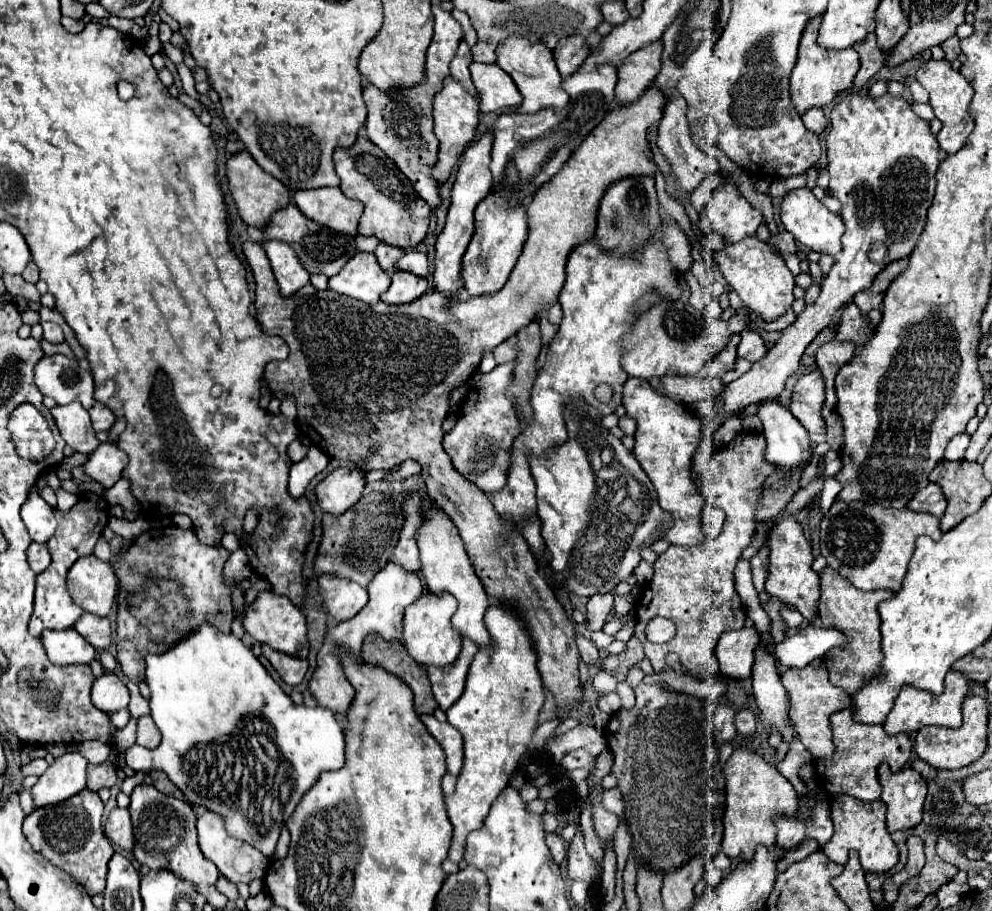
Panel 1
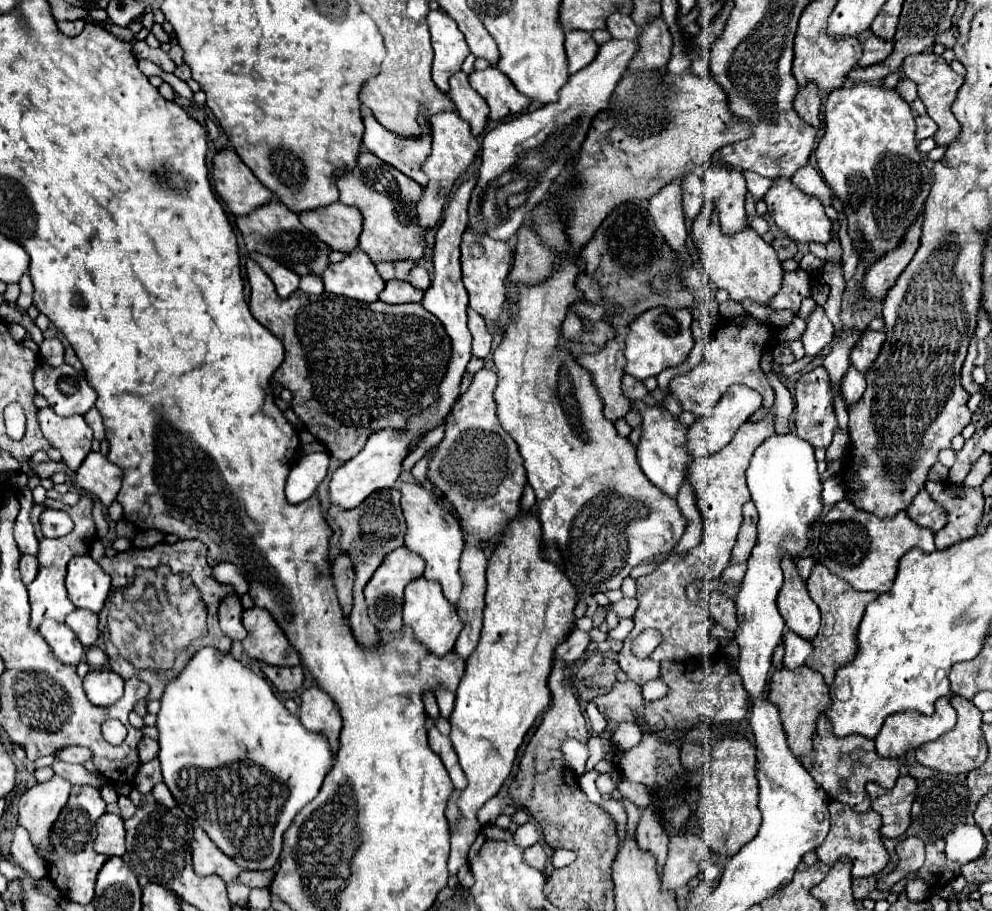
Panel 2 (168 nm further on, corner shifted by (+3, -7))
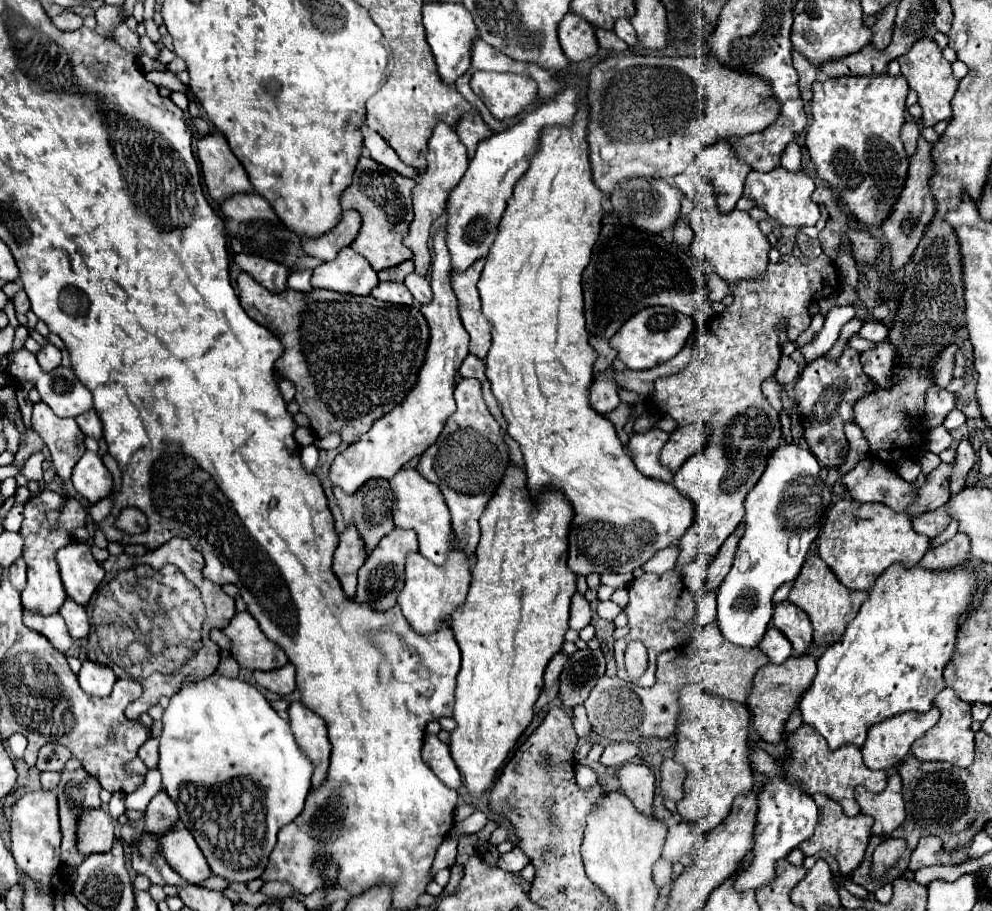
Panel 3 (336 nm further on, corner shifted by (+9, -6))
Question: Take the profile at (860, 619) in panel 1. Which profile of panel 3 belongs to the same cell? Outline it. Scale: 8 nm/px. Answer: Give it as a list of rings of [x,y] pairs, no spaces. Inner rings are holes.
[[[809,555],[805,559],[801,575],[795,579],[793,589],[787,597],[787,601],[795,603],[809,615],[813,629],[815,629],[813,641],[817,647],[827,647],[827,641],[835,643],[841,637],[841,633],[845,631],[847,623],[857,615],[857,611],[865,599],[867,599],[867,591],[853,591],[853,589],[847,589],[845,585],[841,585],[841,581],[835,577],[835,573],[829,569],[829,565],[819,555]]]

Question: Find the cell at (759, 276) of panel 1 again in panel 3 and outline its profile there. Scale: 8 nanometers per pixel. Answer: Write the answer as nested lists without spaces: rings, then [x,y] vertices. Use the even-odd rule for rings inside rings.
[[[703,179],[697,185],[697,193],[693,199],[693,211],[689,213],[689,225],[695,233],[691,243],[691,253],[695,259],[707,259],[713,263],[717,275],[727,283],[737,283],[741,279],[755,279],[765,273],[765,267],[769,263],[767,251],[771,249],[767,237],[759,229],[759,221],[751,219],[747,211],[733,209],[727,213],[721,213],[717,209],[715,191],[713,185]]]

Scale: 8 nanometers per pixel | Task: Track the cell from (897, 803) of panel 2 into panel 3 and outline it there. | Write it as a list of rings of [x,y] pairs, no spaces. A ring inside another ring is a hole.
[[[897,773],[889,775],[885,791],[873,795],[865,787],[855,789],[855,801],[863,815],[875,819],[871,833],[889,835],[905,821],[905,803],[901,797],[901,777]]]

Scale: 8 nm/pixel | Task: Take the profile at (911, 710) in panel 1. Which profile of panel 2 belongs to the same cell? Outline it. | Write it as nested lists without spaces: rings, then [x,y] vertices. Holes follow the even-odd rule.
[[[939,698],[935,704],[935,712],[931,716],[919,714],[919,712],[897,712],[885,718],[885,724],[881,728],[881,732],[875,736],[875,746],[877,746],[877,754],[885,756],[885,758],[899,758],[905,752],[913,750],[915,746],[923,744],[923,742],[931,742],[937,740],[941,734],[949,732],[951,728],[955,728],[957,722],[957,714],[955,708],[951,706],[949,698]]]

